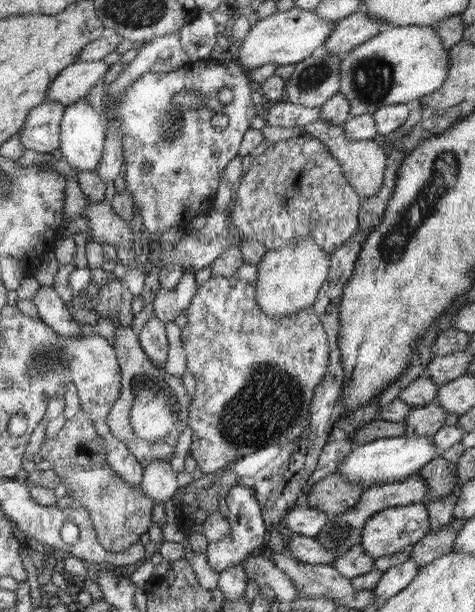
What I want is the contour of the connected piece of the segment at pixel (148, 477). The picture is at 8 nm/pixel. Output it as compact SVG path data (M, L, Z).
M154 461L144 470L142 485L143 494L155 500L157 504L173 499L179 488L178 473L171 468L170 462Z

